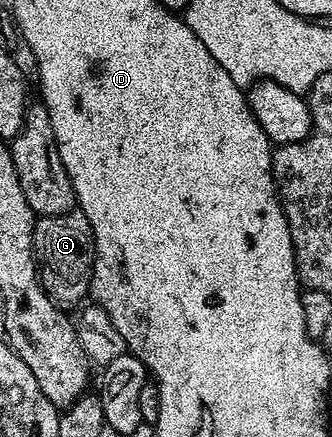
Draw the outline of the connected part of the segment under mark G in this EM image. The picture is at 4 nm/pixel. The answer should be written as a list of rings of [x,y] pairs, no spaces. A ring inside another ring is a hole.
[[[75,209],[59,215],[41,216],[34,225],[34,257],[40,264],[42,288],[50,294],[55,305],[63,309],[77,308],[83,302],[81,299],[90,295],[90,282],[94,276],[94,234],[82,211]]]

